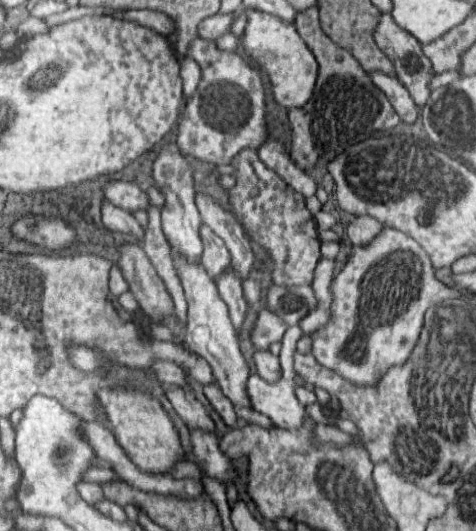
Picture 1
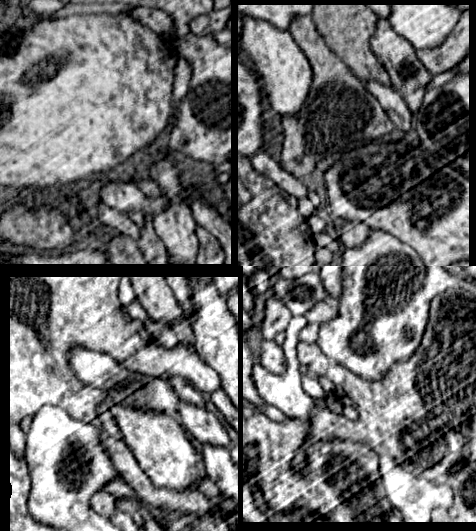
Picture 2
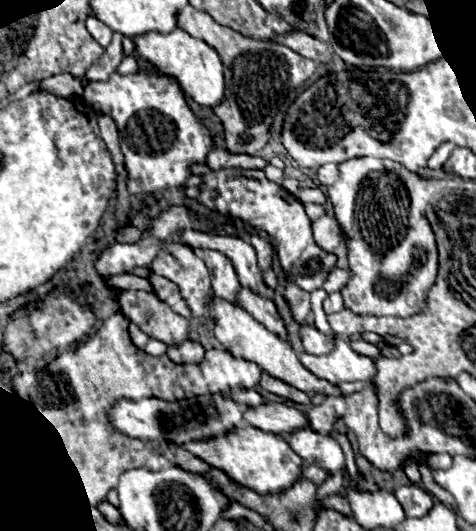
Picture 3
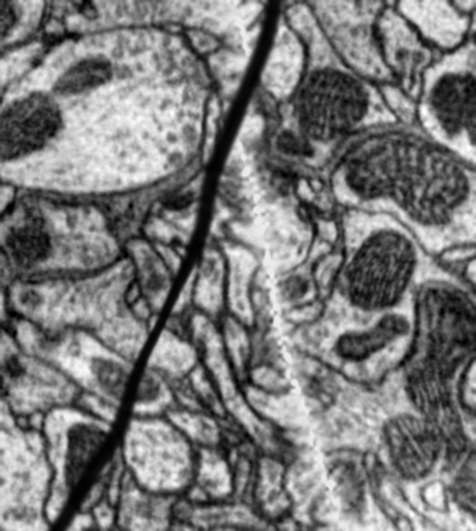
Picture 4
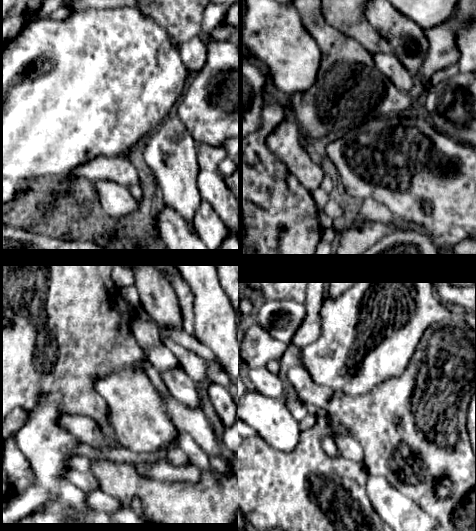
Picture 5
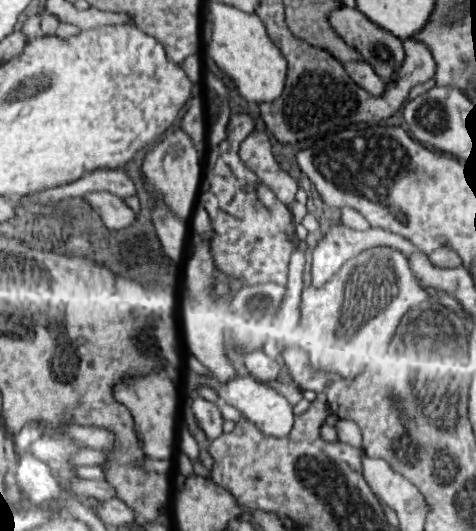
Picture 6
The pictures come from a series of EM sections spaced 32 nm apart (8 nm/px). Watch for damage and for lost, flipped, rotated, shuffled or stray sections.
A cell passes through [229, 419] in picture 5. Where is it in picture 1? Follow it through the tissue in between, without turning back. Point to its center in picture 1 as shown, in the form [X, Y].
[225, 408]

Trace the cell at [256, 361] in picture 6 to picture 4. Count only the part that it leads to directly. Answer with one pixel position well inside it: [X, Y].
[264, 375]

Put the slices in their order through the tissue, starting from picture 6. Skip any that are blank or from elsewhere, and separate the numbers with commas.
6, 5, 1, 2, 3, 4

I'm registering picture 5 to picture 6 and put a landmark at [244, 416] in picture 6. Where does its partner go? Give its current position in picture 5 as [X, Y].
[252, 432]

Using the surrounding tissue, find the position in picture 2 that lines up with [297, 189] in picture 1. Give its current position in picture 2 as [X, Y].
[290, 193]

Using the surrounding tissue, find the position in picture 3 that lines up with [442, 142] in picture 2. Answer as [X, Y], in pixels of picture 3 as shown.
[362, 53]

